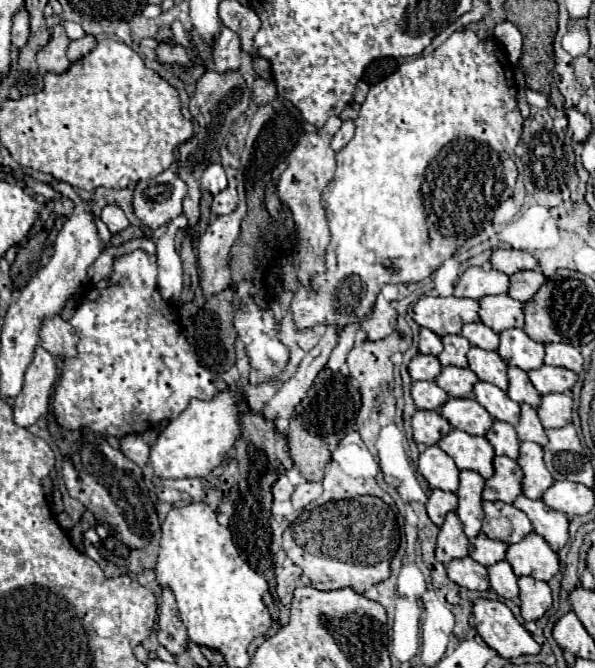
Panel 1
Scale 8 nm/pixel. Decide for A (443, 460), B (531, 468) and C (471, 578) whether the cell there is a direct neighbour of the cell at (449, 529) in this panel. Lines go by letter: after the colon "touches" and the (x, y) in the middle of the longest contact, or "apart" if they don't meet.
A: apart
B: apart
C: touches (456, 558)

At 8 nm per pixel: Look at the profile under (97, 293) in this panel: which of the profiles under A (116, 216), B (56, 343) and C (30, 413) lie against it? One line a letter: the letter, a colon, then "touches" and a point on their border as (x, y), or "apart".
A: apart
B: touches (77, 341)
C: touches (52, 391)

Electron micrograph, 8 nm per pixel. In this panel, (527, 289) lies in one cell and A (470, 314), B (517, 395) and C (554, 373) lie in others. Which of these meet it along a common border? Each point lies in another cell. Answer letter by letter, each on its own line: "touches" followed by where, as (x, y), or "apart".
A: apart
B: apart
C: apart

